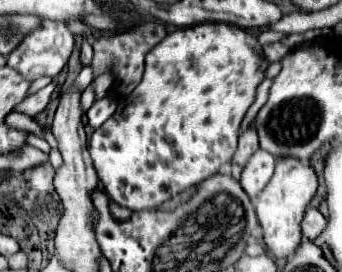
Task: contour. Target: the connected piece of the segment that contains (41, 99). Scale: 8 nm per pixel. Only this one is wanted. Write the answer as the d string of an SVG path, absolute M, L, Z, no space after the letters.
M48 84L46 88L42 88L42 90L30 94L20 106L16 106L16 112L22 112L22 114L26 114L26 116L36 116L36 114L40 114L40 112L48 106L52 92L54 92L54 84Z

